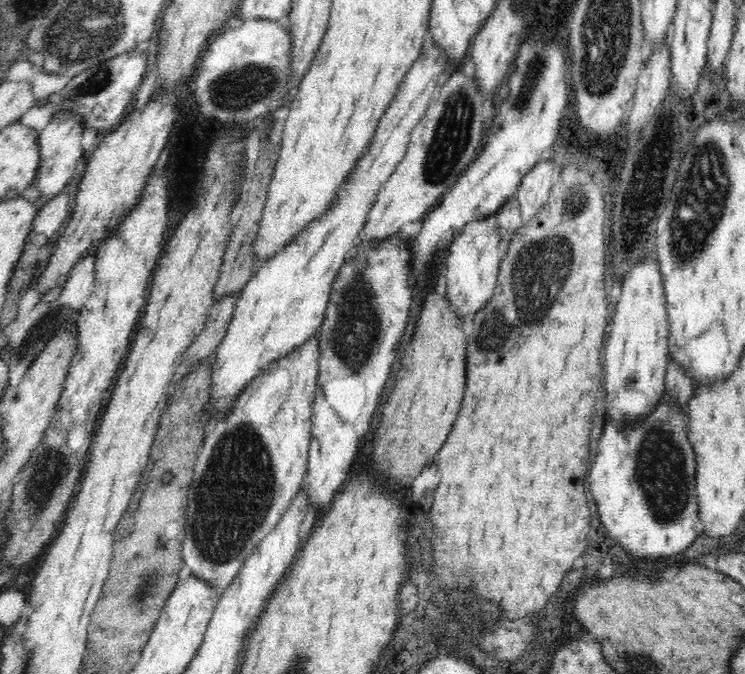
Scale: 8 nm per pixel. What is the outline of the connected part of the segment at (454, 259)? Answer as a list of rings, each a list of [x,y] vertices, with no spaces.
[[[489,218],[468,222],[453,238],[447,256],[447,294],[452,309],[460,319],[466,314],[474,314],[487,305],[492,298],[500,270],[500,227],[492,224]]]

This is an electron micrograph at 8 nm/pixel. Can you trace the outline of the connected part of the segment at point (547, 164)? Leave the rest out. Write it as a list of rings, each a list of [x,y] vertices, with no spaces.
[[[550,157],[540,159],[537,165],[524,175],[516,194],[524,224],[530,224],[532,218],[548,200],[556,173],[554,162]]]

